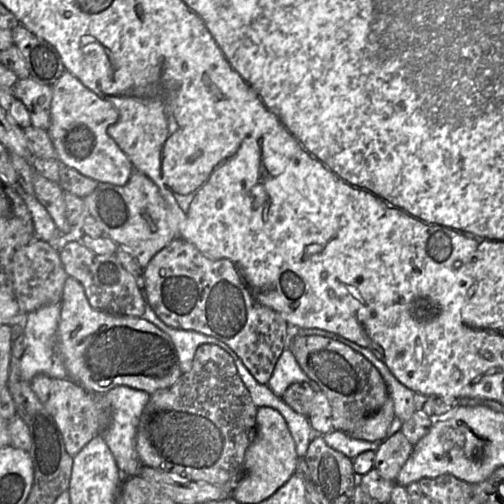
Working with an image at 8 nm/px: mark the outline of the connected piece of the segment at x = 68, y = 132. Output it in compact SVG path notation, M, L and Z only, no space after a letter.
M65 71L51 88L51 118L47 131L61 165L71 167L99 183L127 184L134 171L133 164L107 133L108 127L119 118L117 108L87 88L69 71Z

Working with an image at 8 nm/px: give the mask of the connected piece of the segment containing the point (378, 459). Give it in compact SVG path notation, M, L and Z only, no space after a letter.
M400 430L397 431L381 441L375 454L373 469L385 480L395 481L411 455L413 446Z

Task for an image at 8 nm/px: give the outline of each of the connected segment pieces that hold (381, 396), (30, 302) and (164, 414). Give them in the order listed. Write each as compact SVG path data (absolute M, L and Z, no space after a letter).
M318 335L295 336L289 338L287 348L314 390L307 418L319 435L334 430L351 432L375 414L389 397L387 384L378 369L362 354L339 341Z
M35 239L15 252L12 259L14 297L24 312L30 313L46 305L60 305L69 276L61 262L59 250L48 242Z
M215 344L200 345L194 355L193 364L190 371L181 375L178 381L170 387L156 390L144 407L136 434L136 452L142 465L149 466L170 474L197 481L207 482L218 486L230 495L240 484L245 475L245 455L252 443L256 433L256 413L258 407L253 403L248 389L241 380L237 367L232 357L221 347Z

